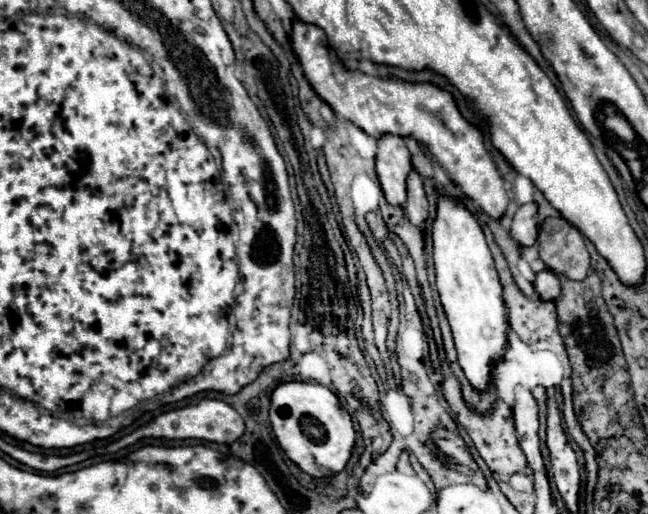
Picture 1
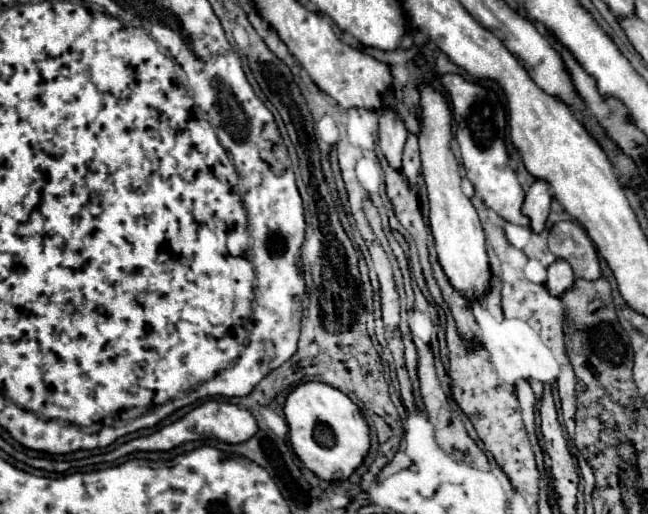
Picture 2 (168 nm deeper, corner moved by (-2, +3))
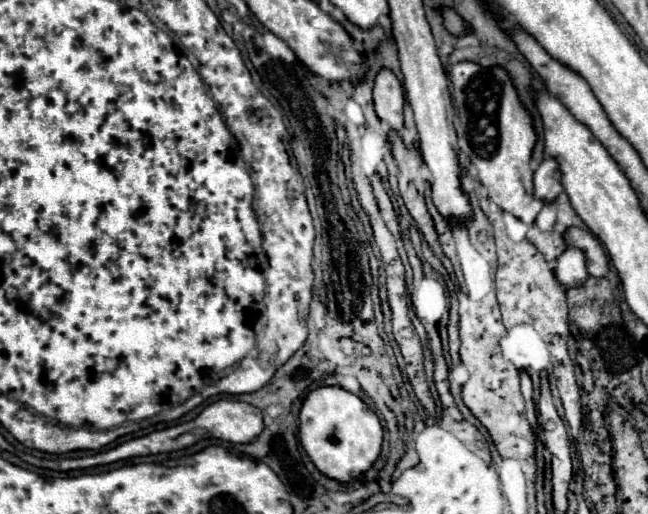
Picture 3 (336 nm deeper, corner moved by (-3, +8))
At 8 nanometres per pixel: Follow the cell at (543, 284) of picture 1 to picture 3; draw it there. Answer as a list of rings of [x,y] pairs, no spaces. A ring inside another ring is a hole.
[[[570,246],[562,256],[558,256],[556,260],[556,278],[564,288],[572,288],[572,286],[582,286],[588,278],[588,270],[586,270],[586,258],[584,252],[580,248]]]

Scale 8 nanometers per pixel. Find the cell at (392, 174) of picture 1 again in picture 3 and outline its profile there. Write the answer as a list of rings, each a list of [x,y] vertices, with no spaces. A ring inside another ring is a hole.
[[[382,68],[376,74],[372,96],[374,96],[374,106],[376,106],[378,118],[390,122],[390,128],[398,132],[404,124],[404,114],[402,114],[404,88],[392,70]]]

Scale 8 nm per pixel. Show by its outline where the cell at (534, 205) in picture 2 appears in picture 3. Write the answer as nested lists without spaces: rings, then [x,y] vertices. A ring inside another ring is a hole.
[[[550,156],[542,160],[538,170],[534,172],[534,196],[546,202],[552,202],[564,188],[560,184],[562,172],[558,168],[558,162]]]

